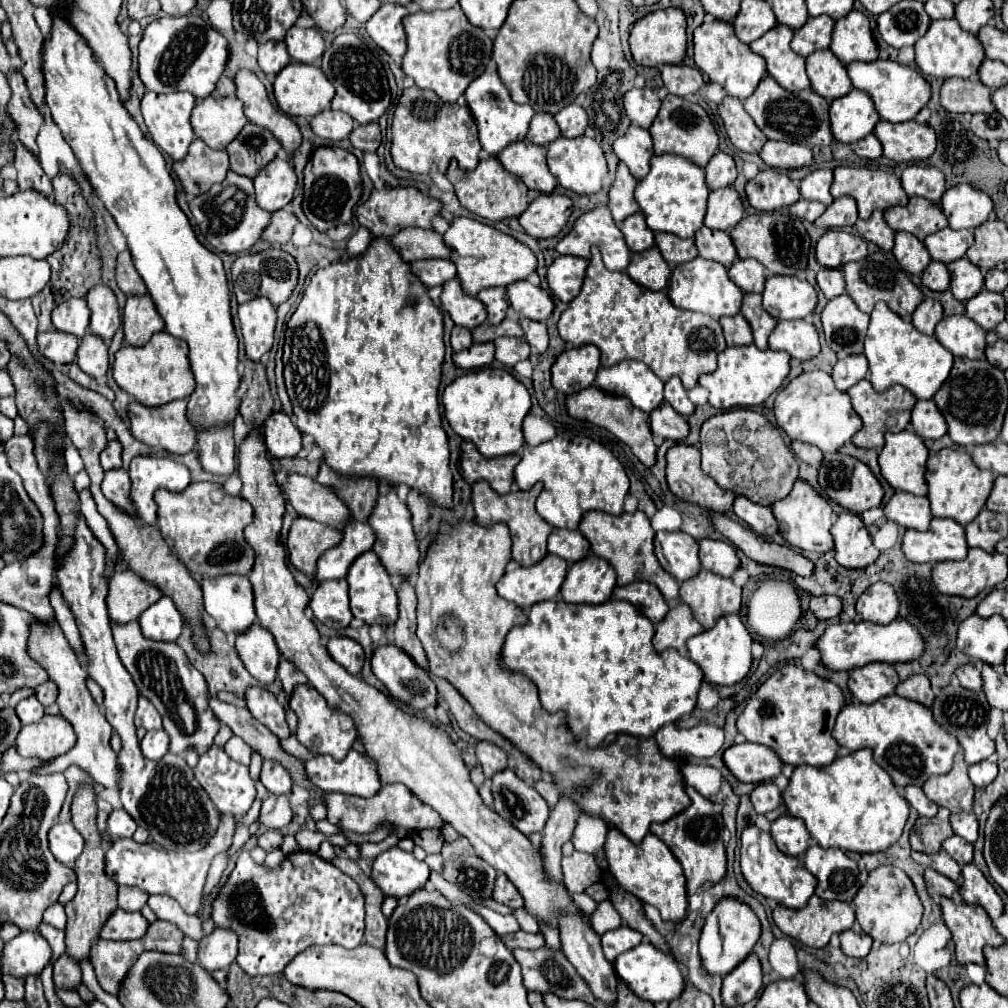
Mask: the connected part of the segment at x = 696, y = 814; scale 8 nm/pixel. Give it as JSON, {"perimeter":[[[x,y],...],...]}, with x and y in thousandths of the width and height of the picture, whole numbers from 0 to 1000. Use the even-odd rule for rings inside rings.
{"perimeter":[[[680,780],[680,786],[686,792],[684,802],[674,806],[670,812],[658,815],[658,817],[646,817],[646,825],[654,829],[666,845],[672,849],[672,853],[678,859],[678,867],[682,871],[682,885],[689,887],[697,875],[713,875],[719,869],[721,849],[719,839],[715,833],[717,825],[717,812],[707,804],[707,796],[695,790],[689,782]]]}

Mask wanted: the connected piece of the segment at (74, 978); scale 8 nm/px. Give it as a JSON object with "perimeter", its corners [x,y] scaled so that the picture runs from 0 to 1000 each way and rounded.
{"perimeter":[[[61,946],[53,956],[53,972],[57,978],[74,980],[80,974],[80,960],[68,946]]]}

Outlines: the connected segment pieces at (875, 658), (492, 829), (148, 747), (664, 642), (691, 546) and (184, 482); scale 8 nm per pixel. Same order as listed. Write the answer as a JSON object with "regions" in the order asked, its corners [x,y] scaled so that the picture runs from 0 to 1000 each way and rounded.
{"regions":[[[[890,613],[878,621],[868,621],[856,615],[842,619],[824,619],[816,627],[816,631],[809,637],[809,641],[814,647],[814,659],[822,665],[834,667],[834,665],[846,665],[858,661],[862,657],[880,657],[880,659],[904,657],[906,653],[912,653],[912,649],[916,649],[918,637],[900,615]]],[[[249,427],[249,431],[237,440],[237,472],[241,476],[239,492],[251,502],[251,518],[243,524],[243,536],[253,546],[253,562],[247,569],[253,587],[253,607],[257,619],[273,631],[279,651],[305,671],[307,679],[324,694],[328,702],[334,702],[350,712],[362,748],[374,758],[376,774],[380,778],[402,778],[412,792],[434,804],[443,817],[447,817],[469,837],[473,849],[477,849],[491,863],[499,865],[515,881],[521,893],[521,903],[527,909],[537,911],[551,921],[553,905],[574,905],[566,893],[566,887],[559,879],[549,879],[543,875],[539,855],[535,855],[535,843],[527,839],[523,829],[479,798],[447,730],[428,716],[400,706],[394,698],[390,698],[388,692],[364,679],[360,673],[344,669],[340,661],[332,659],[324,643],[316,639],[318,631],[311,615],[303,611],[307,591],[293,577],[285,562],[285,550],[279,540],[283,496],[255,427]]],[[[164,724],[146,726],[140,734],[140,744],[148,754],[160,754],[168,744],[168,728]]],[[[674,599],[664,605],[658,617],[652,619],[648,641],[654,647],[670,643],[674,649],[682,649],[682,635],[693,627],[697,627],[697,621],[688,613],[686,603],[682,599]]],[[[676,526],[652,528],[650,552],[654,554],[656,562],[672,573],[672,577],[680,577],[695,565],[691,538]]],[[[154,452],[132,454],[128,472],[132,478],[130,494],[136,502],[138,514],[146,520],[154,520],[156,516],[156,500],[152,496],[152,490],[158,484],[180,488],[189,480],[189,468],[184,460]]]]}

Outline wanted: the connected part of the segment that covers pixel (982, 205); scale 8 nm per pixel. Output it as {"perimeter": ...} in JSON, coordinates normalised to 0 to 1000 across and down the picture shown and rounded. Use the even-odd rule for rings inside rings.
{"perimeter":[[[949,183],[936,192],[934,206],[941,226],[955,228],[975,222],[985,210],[985,200],[977,190],[967,188],[961,183]]]}

